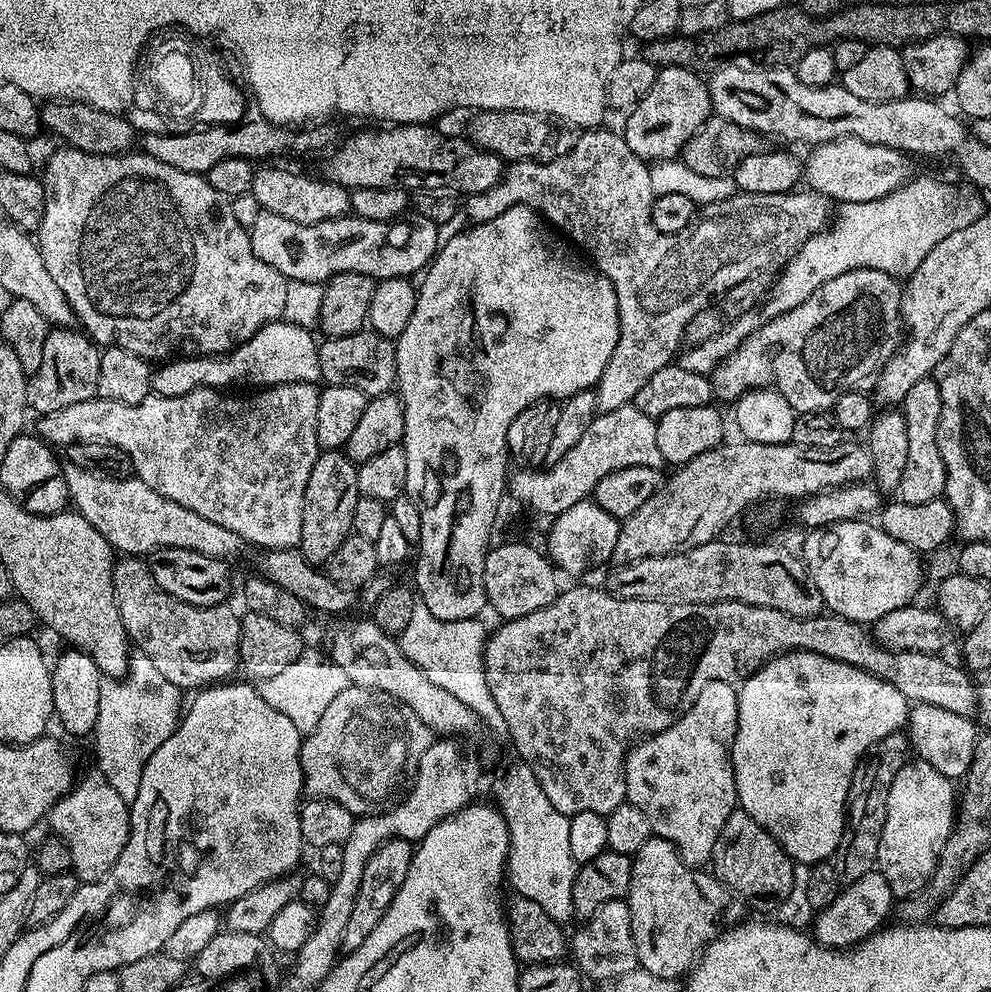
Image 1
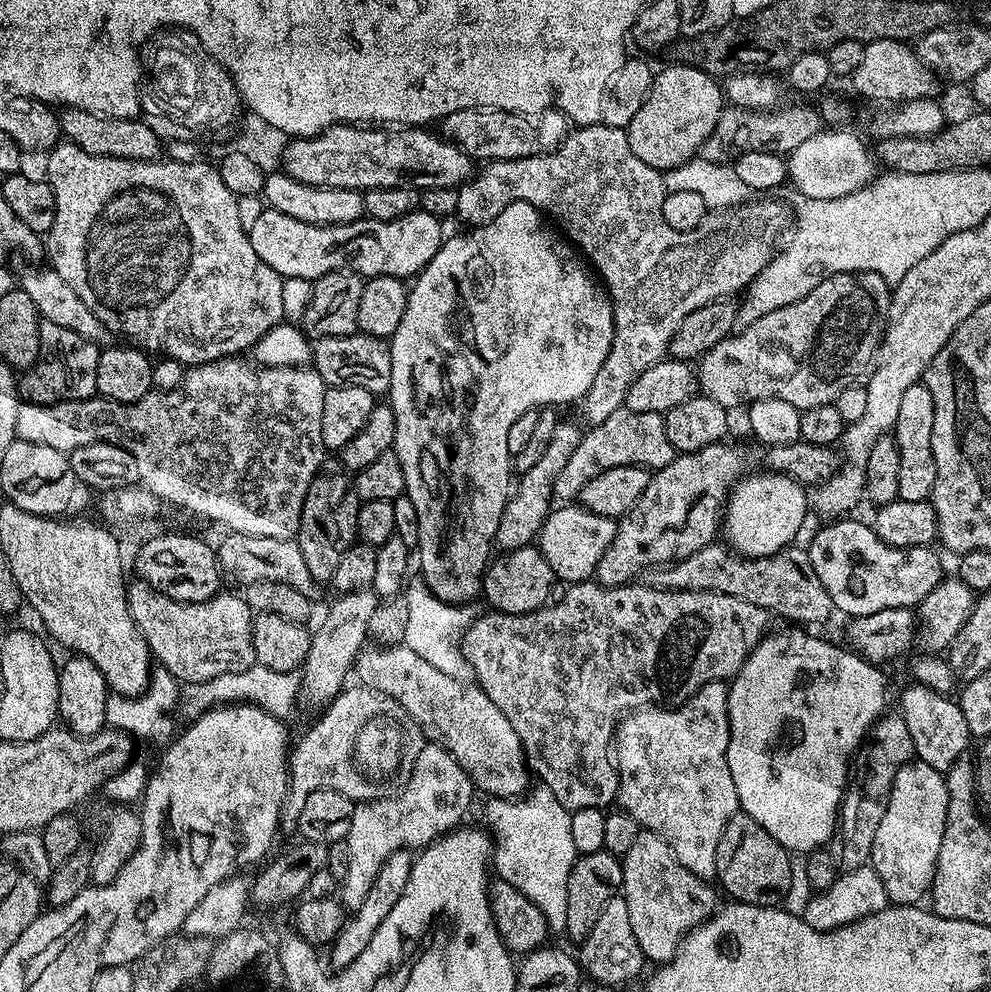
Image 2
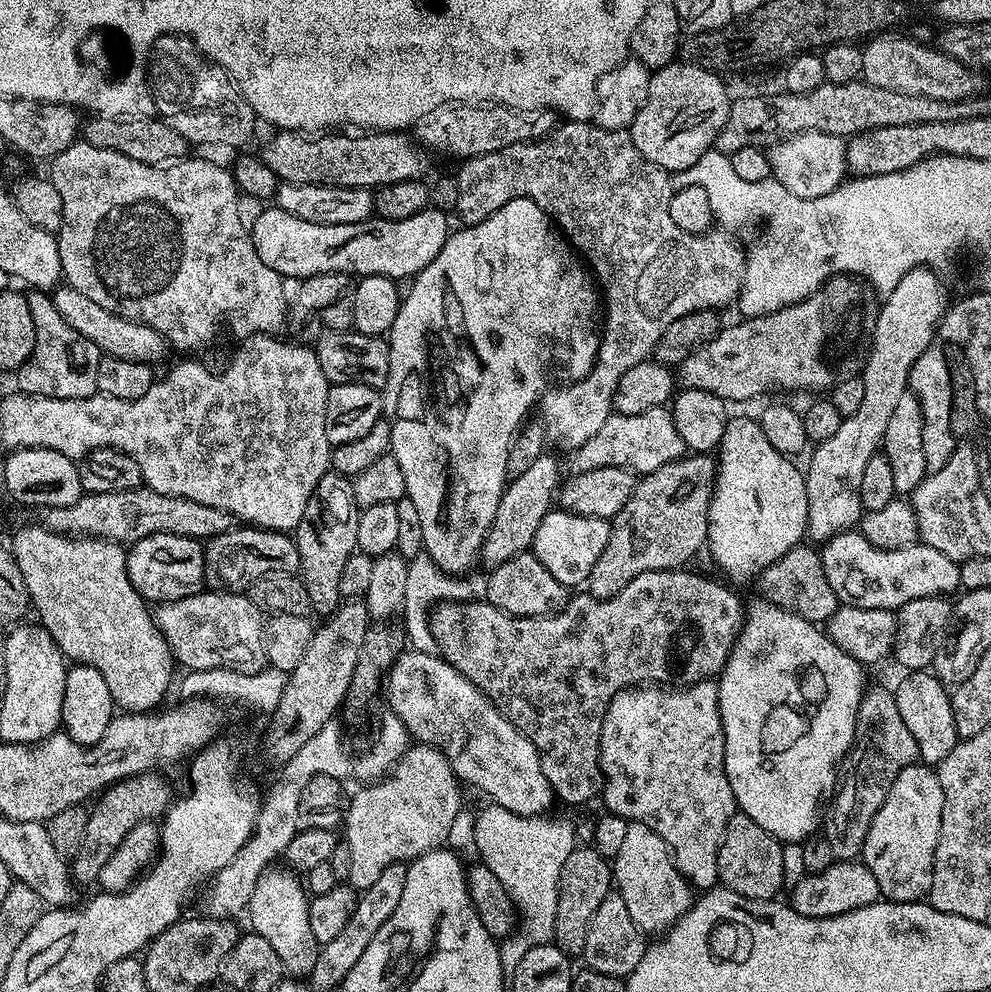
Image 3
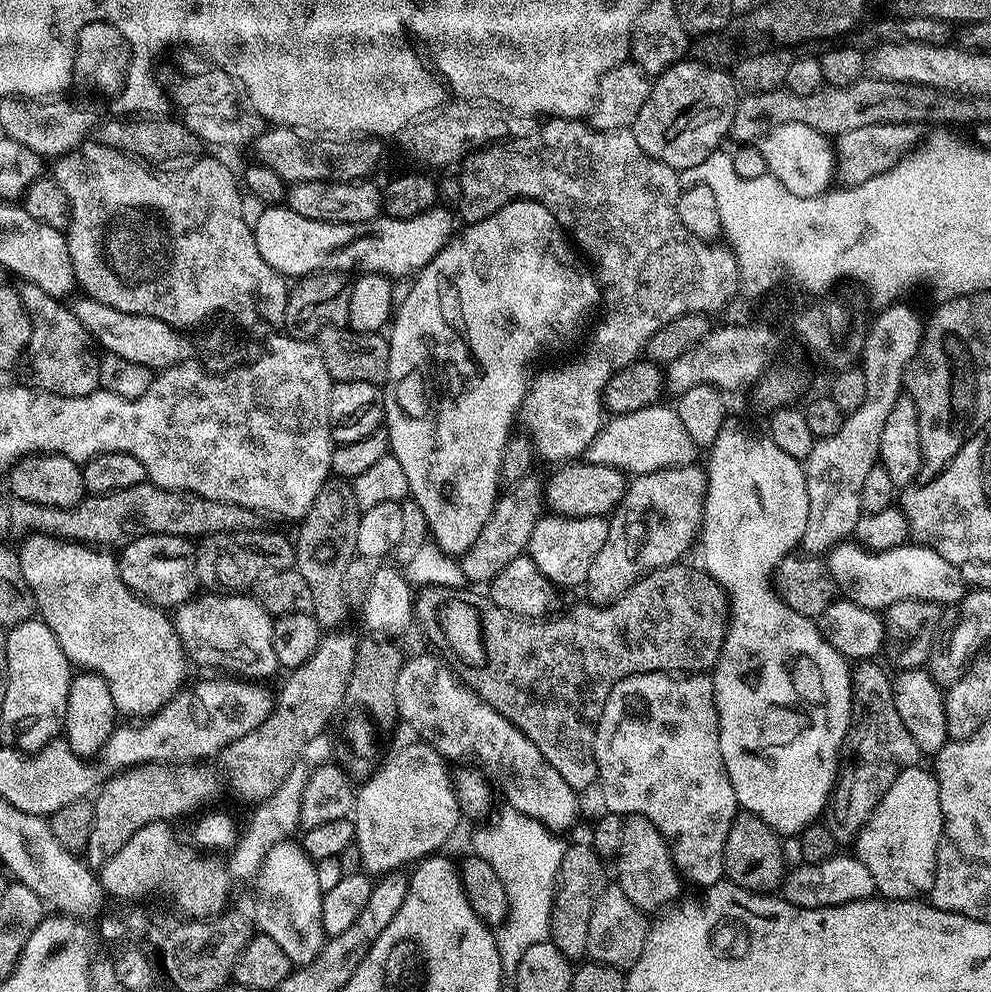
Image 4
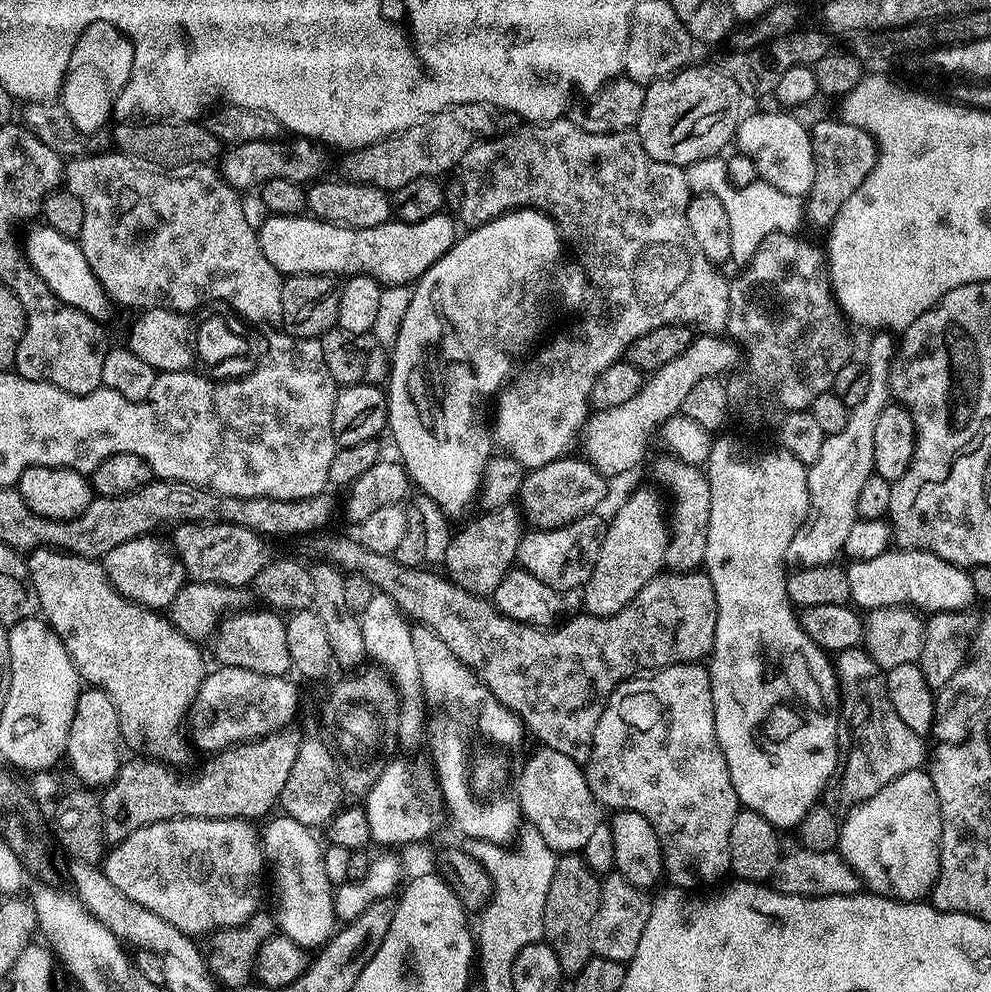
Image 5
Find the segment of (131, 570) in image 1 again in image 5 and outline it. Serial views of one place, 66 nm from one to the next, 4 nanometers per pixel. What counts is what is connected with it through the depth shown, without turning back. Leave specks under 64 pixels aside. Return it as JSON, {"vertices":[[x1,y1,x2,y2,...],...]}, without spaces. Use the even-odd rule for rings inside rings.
{"vertices":[[271,610,236,612,225,615,214,632,216,656,226,668,245,668,267,676,282,676,292,668,286,646,285,621]]}

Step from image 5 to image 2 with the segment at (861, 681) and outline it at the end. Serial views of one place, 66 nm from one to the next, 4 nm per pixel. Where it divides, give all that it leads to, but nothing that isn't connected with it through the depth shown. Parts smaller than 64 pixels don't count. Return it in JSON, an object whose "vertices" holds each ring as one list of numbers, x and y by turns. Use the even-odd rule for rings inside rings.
{"vertices":[[885,714,868,729,864,743,856,749,850,764,844,799,840,801,838,831,827,845,839,873,860,869,869,863,874,834,878,834,878,822,882,822,882,814,886,814,894,778,913,756,914,742,910,738,910,730,906,730,906,722,899,714]]}

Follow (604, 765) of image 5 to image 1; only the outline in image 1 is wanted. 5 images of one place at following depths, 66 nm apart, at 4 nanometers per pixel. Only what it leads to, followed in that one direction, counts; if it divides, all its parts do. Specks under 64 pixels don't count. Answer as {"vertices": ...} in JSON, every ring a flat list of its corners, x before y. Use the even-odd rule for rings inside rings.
{"vertices":[[710,682,710,686,706,686,702,690,702,694,698,694,698,699,694,702,694,706,690,706,690,710,686,710,686,714,682,714,674,722,674,726,670,726,661,732,651,733,639,742,633,743,629,747,628,755,624,758,624,781,626,782,626,800,627,803,638,806,638,810,642,810,642,814,646,814,646,818,650,818,650,826,653,833,660,836,663,840,668,840,679,852,680,857,687,862,692,868,703,869,705,865,711,861,712,851,714,850,714,842,718,842,718,834,722,834,722,826,726,822,726,818,730,818,732,812,737,811,738,801,736,798,736,779,732,773,732,743,736,737,738,730,738,688,736,684,727,684,726,682]]}

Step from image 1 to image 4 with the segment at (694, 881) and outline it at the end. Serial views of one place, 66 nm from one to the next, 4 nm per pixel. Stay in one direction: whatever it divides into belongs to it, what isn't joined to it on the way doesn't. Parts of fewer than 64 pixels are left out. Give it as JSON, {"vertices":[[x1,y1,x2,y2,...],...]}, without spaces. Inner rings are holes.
{"vertices":[[625,816,623,821,622,846,618,846,618,854,614,858,615,883,620,885,622,894,626,894,626,898,630,898,630,902,634,902,634,906,638,906,644,913,663,910,681,895,682,877,672,860,672,851,650,818]]}

